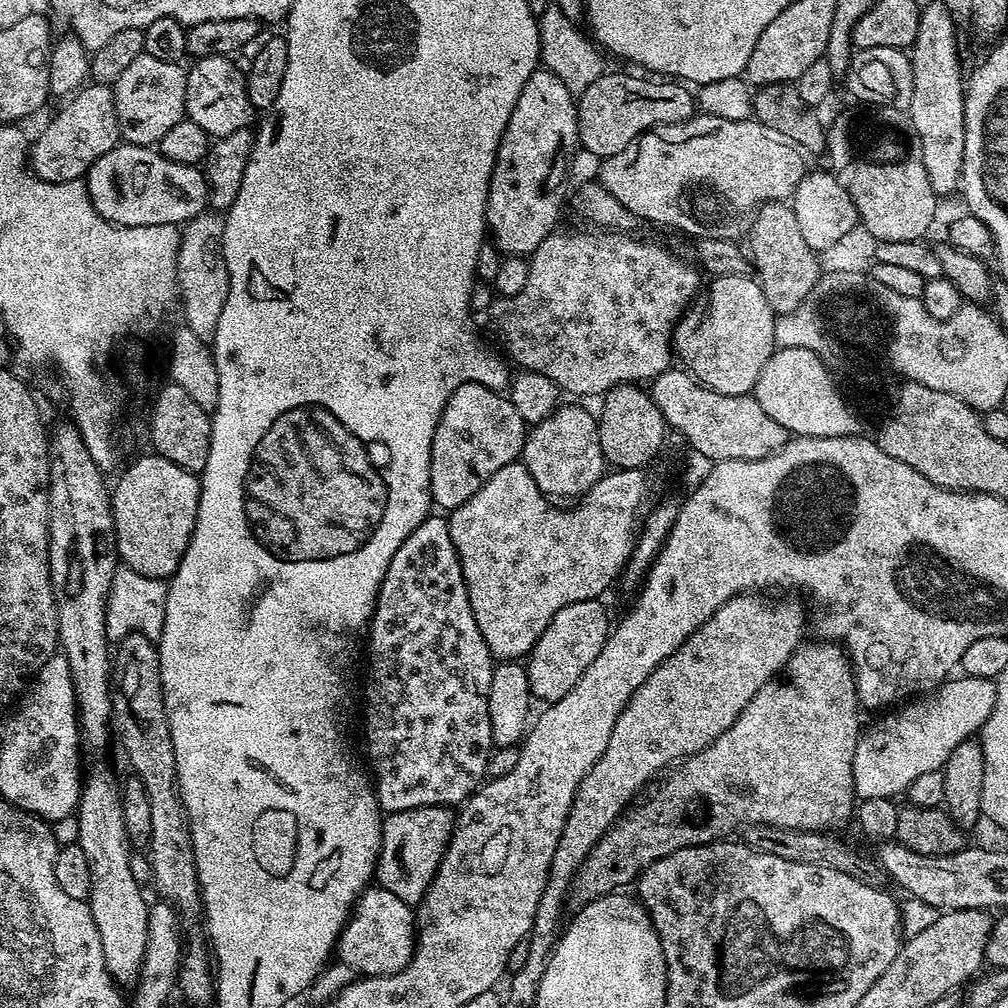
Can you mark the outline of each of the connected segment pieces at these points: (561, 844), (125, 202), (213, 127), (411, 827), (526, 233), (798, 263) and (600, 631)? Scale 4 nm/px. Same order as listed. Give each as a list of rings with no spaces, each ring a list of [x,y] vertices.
[[[763,595],[735,596],[722,606],[718,606],[718,610],[714,610],[712,617],[702,626],[698,626],[698,630],[694,630],[694,634],[690,634],[690,638],[686,638],[686,642],[682,642],[682,646],[678,646],[678,650],[674,650],[670,658],[663,660],[646,678],[646,682],[638,686],[638,690],[634,690],[630,702],[626,702],[622,714],[618,714],[618,722],[614,722],[610,742],[606,742],[606,750],[602,750],[602,756],[598,758],[598,762],[594,762],[586,778],[582,778],[574,794],[574,802],[568,811],[566,826],[562,826],[562,838],[558,838],[558,846],[550,862],[546,890],[534,914],[528,940],[529,957],[526,964],[511,977],[513,979],[512,993],[508,996],[510,1003],[535,1005],[536,987],[540,985],[544,967],[548,965],[548,957],[558,939],[556,923],[560,920],[564,900],[566,904],[569,899],[572,878],[579,870],[580,863],[590,854],[592,847],[604,837],[604,831],[611,828],[620,819],[625,809],[637,799],[636,792],[642,791],[652,779],[655,781],[661,773],[679,764],[681,760],[710,746],[714,738],[724,733],[732,725],[734,718],[742,714],[750,698],[754,698],[754,694],[762,690],[762,686],[766,686],[783,671],[785,665],[788,664],[788,659],[805,639],[806,608],[803,603],[800,605],[796,600],[780,600],[777,604],[767,604],[760,596]]]
[[[121,142],[114,150],[102,154],[94,166],[90,166],[86,177],[88,197],[102,218],[122,226],[183,226],[209,207],[208,177],[197,165],[170,162],[159,150],[142,144]]]
[[[203,56],[188,70],[185,117],[197,123],[213,139],[249,127],[256,115],[256,109],[250,104],[248,91],[245,90],[245,75],[233,62],[231,57]]]
[[[448,806],[387,813],[380,826],[380,854],[374,873],[379,887],[390,890],[390,894],[402,898],[409,906],[419,905],[446,854],[453,827],[454,812]]]
[[[547,70],[530,74],[530,78],[526,78],[526,86],[522,86],[522,94],[518,94],[514,114],[510,114],[510,122],[506,122],[502,142],[496,151],[494,170],[488,183],[488,209],[484,215],[491,243],[504,256],[531,257],[532,252],[542,246],[544,239],[557,231],[559,224],[556,223],[560,220],[564,195],[568,192],[564,185],[568,163],[572,155],[578,152],[580,143],[576,102],[577,97],[563,86],[561,79]]]
[[[791,203],[761,204],[751,220],[752,229],[748,232],[746,248],[754,261],[755,271],[756,268],[760,271],[758,279],[764,285],[766,302],[770,302],[777,314],[794,311],[819,281],[822,271],[818,253],[802,238]]]
[[[600,598],[570,602],[570,606],[562,606],[562,610],[558,610],[558,614],[550,618],[550,626],[542,630],[538,642],[526,657],[529,690],[537,701],[551,702],[570,694],[578,678],[582,678],[586,666],[590,666],[590,662],[598,658],[610,631],[604,602]]]

